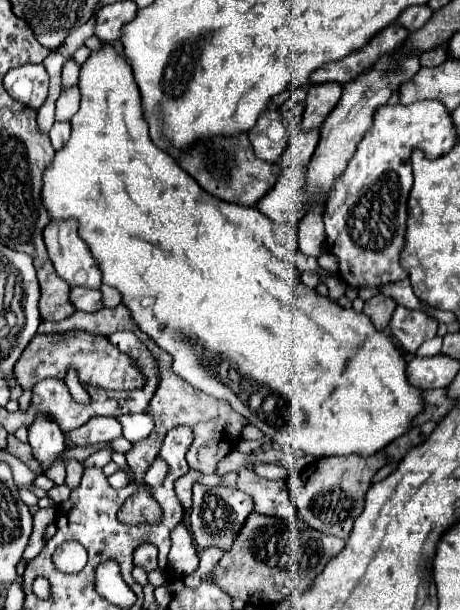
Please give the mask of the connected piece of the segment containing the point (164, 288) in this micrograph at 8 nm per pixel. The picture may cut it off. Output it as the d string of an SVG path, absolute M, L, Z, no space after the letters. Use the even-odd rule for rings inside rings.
M102 43L102 47L98 51L92 51L90 57L86 59L86 63L82 63L78 89L80 89L82 99L80 99L80 111L70 121L72 135L70 135L68 143L62 147L62 151L56 153L56 159L50 165L50 171L46 171L46 175L44 175L46 207L48 207L52 219L76 217L80 221L82 239L86 239L92 255L96 257L96 261L100 265L102 281L106 285L116 287L122 293L122 301L132 311L132 317L138 323L138 327L144 333L148 333L162 349L166 349L174 357L174 365L172 365L174 373L180 375L182 379L186 379L192 387L204 391L206 395L228 401L236 413L244 415L250 423L254 423L264 435L268 435L272 439L272 443L278 443L282 447L302 449L304 453L310 453L318 459L330 457L330 455L370 457L370 455L378 453L380 449L384 449L386 445L390 445L400 435L408 433L412 427L412 421L424 409L424 399L422 399L424 389L414 387L408 381L408 377L406 377L408 363L406 363L400 347L394 343L394 339L390 335L378 331L374 327L374 323L370 323L370 317L366 317L364 313L356 313L354 309L344 309L338 303L330 301L328 297L322 297L314 289L306 287L300 281L300 271L290 261L286 261L288 257L292 257L292 251L286 249L284 245L276 243L274 233L272 233L272 221L264 213L260 213L256 207L242 207L242 205L222 203L218 199L212 199L210 195L206 195L206 191L202 191L198 187L198 183L194 183L194 179L190 179L190 175L186 175L186 171L180 169L180 165L168 153L160 151L150 141L148 125L142 117L140 91L134 81L132 67L110 43ZM244 379L268 387L270 393L280 399L280 403L282 403L280 411L278 409L276 409L276 413L250 411L248 401L240 399Z

